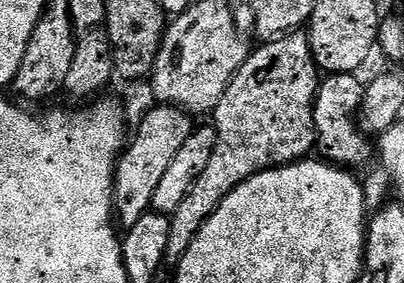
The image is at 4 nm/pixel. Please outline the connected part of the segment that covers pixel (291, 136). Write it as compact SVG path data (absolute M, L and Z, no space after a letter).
M307 32L288 33L259 47L261 49L253 48L249 52L214 110L216 146L214 155L210 155L210 164L186 199L182 199L178 211L170 214L169 266L179 265L200 228L214 215L226 195L234 192L243 181L268 169L303 161L311 154L308 153L311 149L313 152L317 148L314 103L322 73L310 51Z

